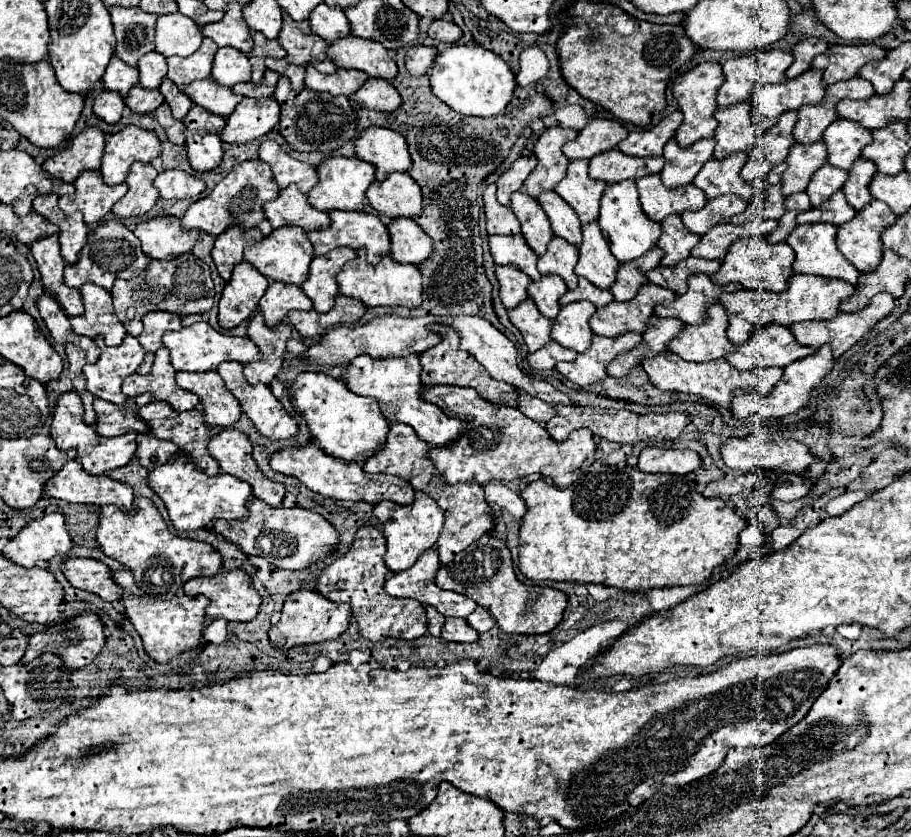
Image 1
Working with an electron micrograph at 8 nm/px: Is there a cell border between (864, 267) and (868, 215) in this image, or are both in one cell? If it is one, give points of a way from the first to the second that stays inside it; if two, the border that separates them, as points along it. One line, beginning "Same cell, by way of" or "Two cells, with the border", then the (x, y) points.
Same cell, by way of (868, 252)

